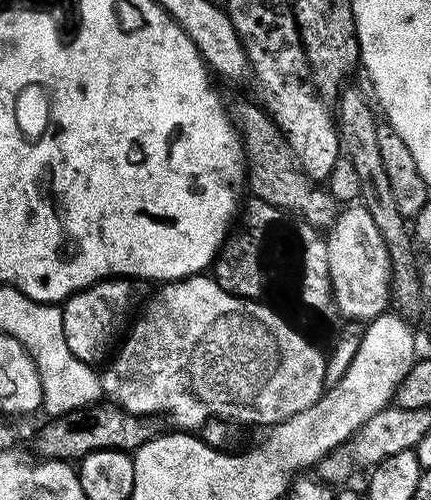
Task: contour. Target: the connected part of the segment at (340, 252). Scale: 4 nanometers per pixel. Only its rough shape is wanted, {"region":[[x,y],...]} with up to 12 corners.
{"region":[[368,220],[327,233],[336,312],[390,308],[390,246]]}

